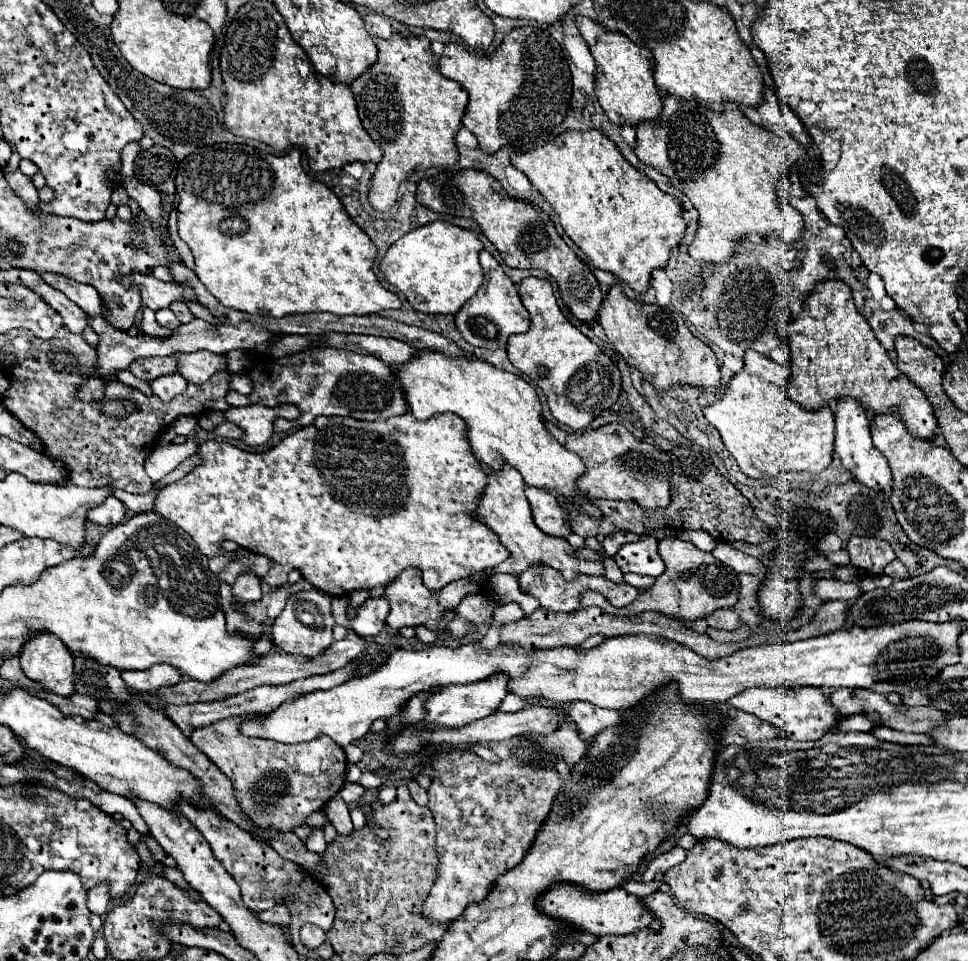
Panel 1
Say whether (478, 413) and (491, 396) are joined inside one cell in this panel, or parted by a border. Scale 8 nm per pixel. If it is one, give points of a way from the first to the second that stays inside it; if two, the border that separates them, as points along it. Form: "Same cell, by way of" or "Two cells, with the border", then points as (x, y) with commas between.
Same cell, by way of (482, 404)

